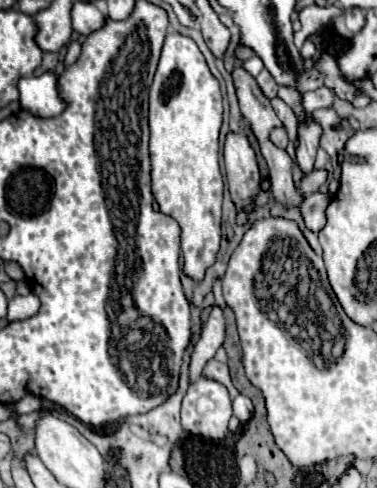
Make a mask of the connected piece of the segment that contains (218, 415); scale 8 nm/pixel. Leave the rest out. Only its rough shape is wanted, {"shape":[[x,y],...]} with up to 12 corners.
{"shape":[[204,376],[182,400],[188,434],[222,440],[232,404],[226,386]]}

